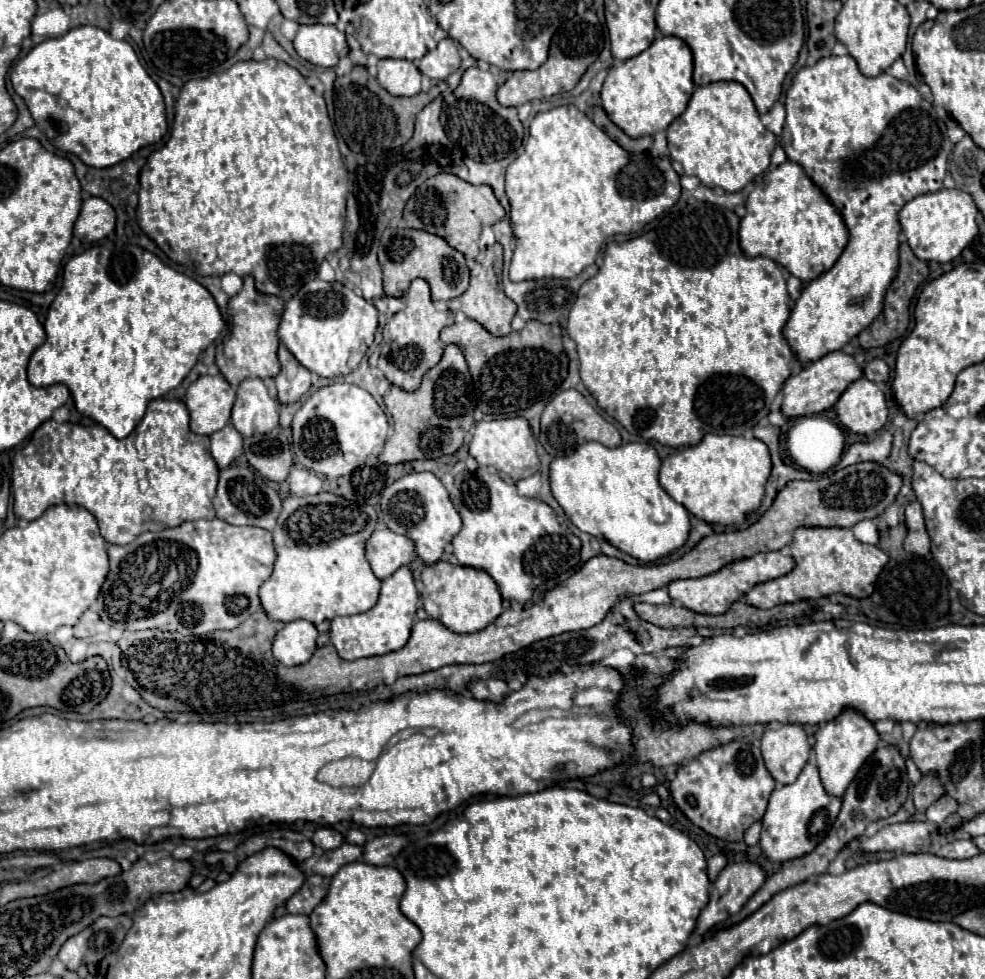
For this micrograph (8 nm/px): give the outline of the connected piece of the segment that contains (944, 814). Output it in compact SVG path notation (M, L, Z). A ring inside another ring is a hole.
M943 796L941 800L937 800L927 808L925 816L929 822L943 824L949 816L957 816L957 800L953 800L951 796Z

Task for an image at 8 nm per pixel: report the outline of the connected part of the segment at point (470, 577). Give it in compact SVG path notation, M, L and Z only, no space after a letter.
M437 562L427 566L421 574L425 590L421 594L423 608L429 618L439 620L451 632L467 634L487 628L501 614L501 592L497 582L485 572L469 566L453 566L449 562Z

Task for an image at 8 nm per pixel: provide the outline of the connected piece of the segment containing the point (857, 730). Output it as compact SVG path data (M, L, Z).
M845 708L845 712L841 712L841 716L829 720L823 726L817 730L817 734L815 734L817 742L813 746L815 754L817 754L821 782L829 794L843 796L845 788L855 778L861 764L875 752L881 738L879 738L879 732L875 730L875 724L865 720L865 716L861 716L861 712L853 712L853 708Z

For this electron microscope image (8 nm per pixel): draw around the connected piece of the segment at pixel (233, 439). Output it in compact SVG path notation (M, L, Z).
M229 422L225 428L211 434L211 454L219 468L229 466L239 454L243 453L243 438L233 424Z

